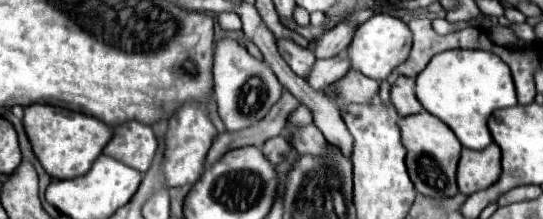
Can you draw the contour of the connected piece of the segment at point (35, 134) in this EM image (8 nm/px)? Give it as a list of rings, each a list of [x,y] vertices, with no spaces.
[[[32,104],[24,108],[24,128],[32,142],[32,150],[40,164],[52,178],[76,178],[90,170],[92,162],[98,158],[106,142],[110,142],[114,130],[102,120],[90,118],[86,114],[70,112],[58,106]]]

